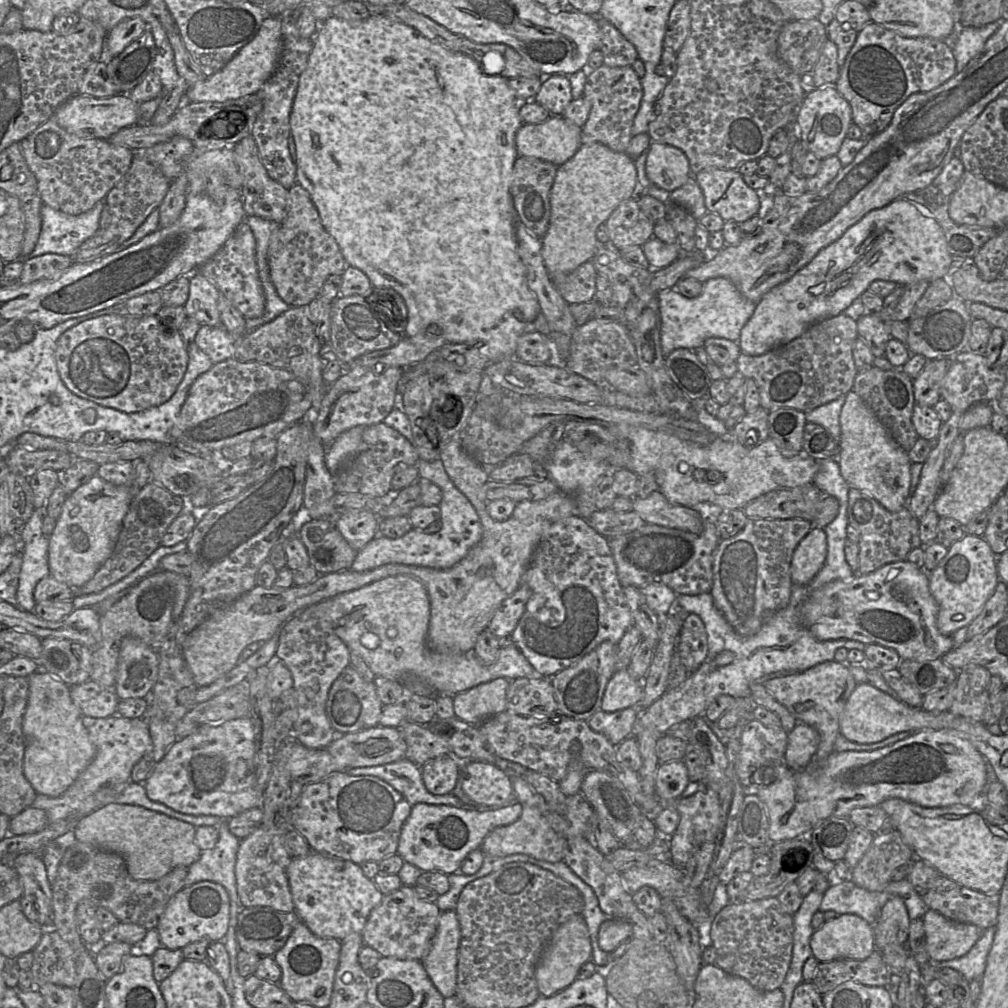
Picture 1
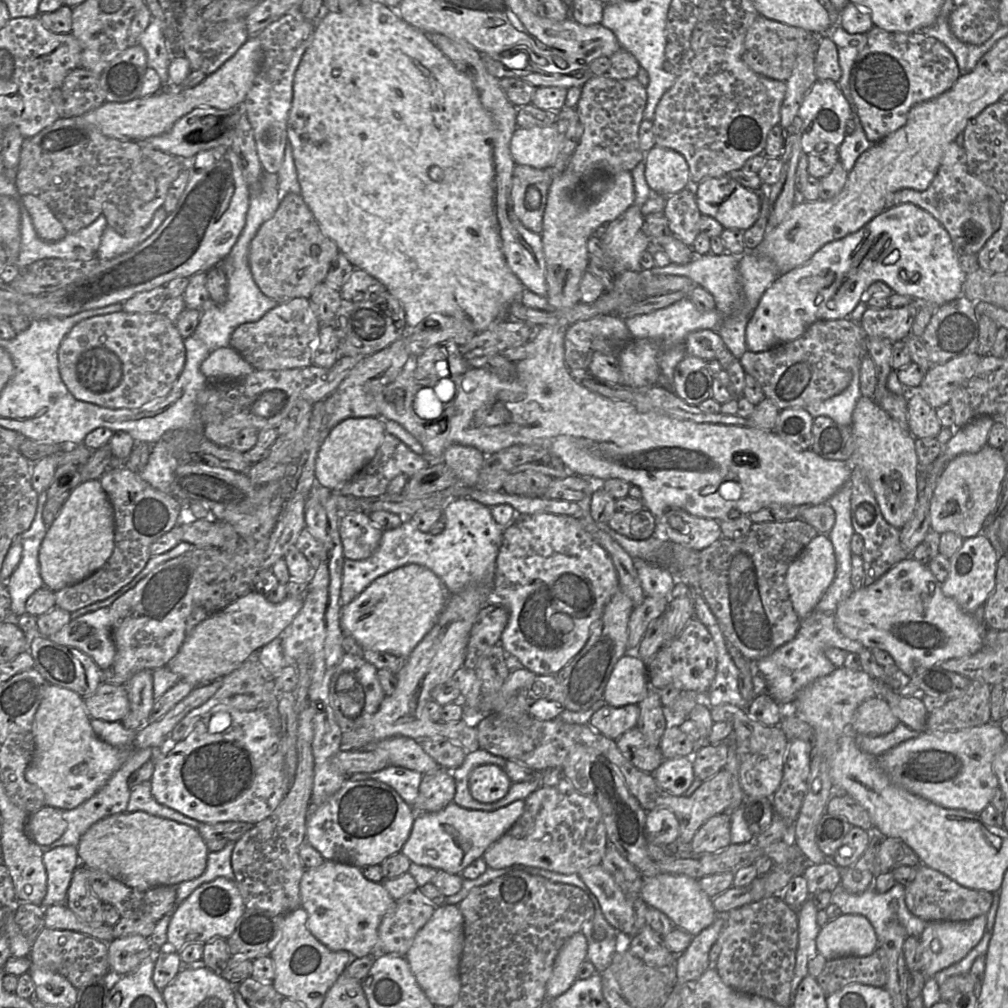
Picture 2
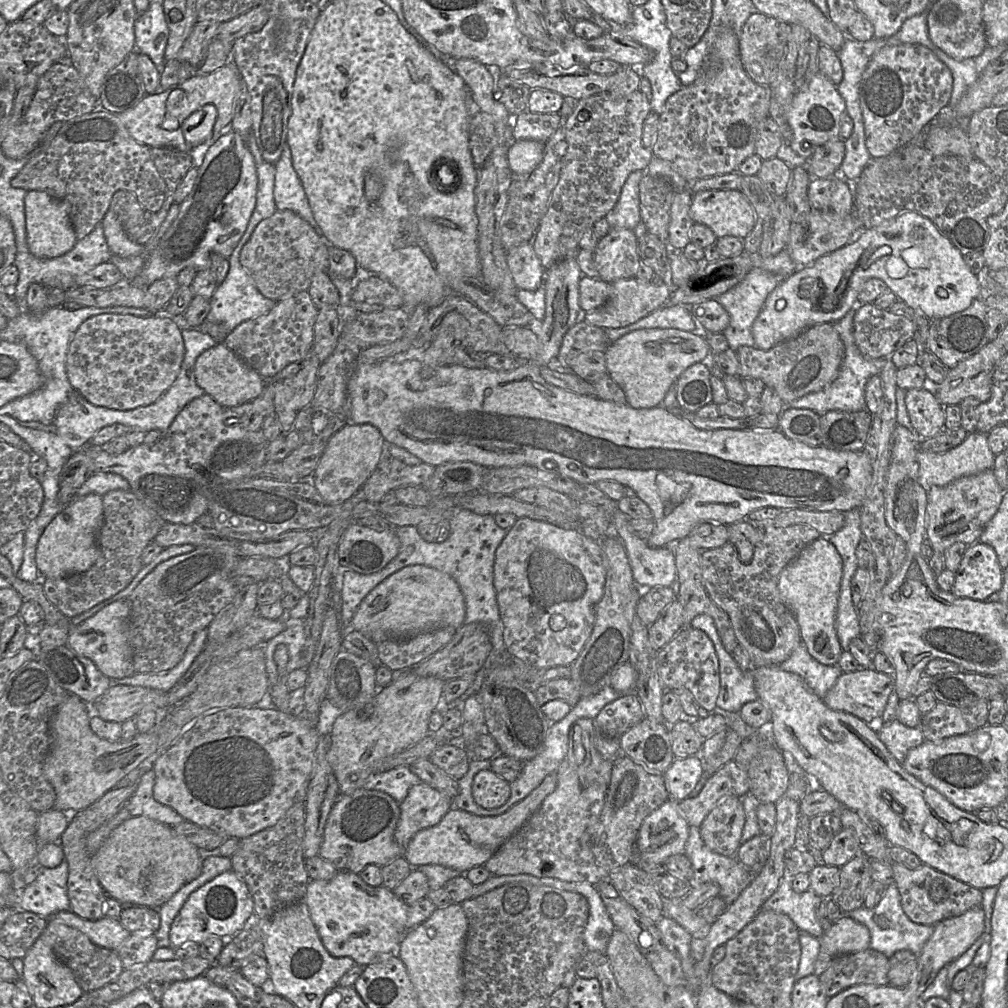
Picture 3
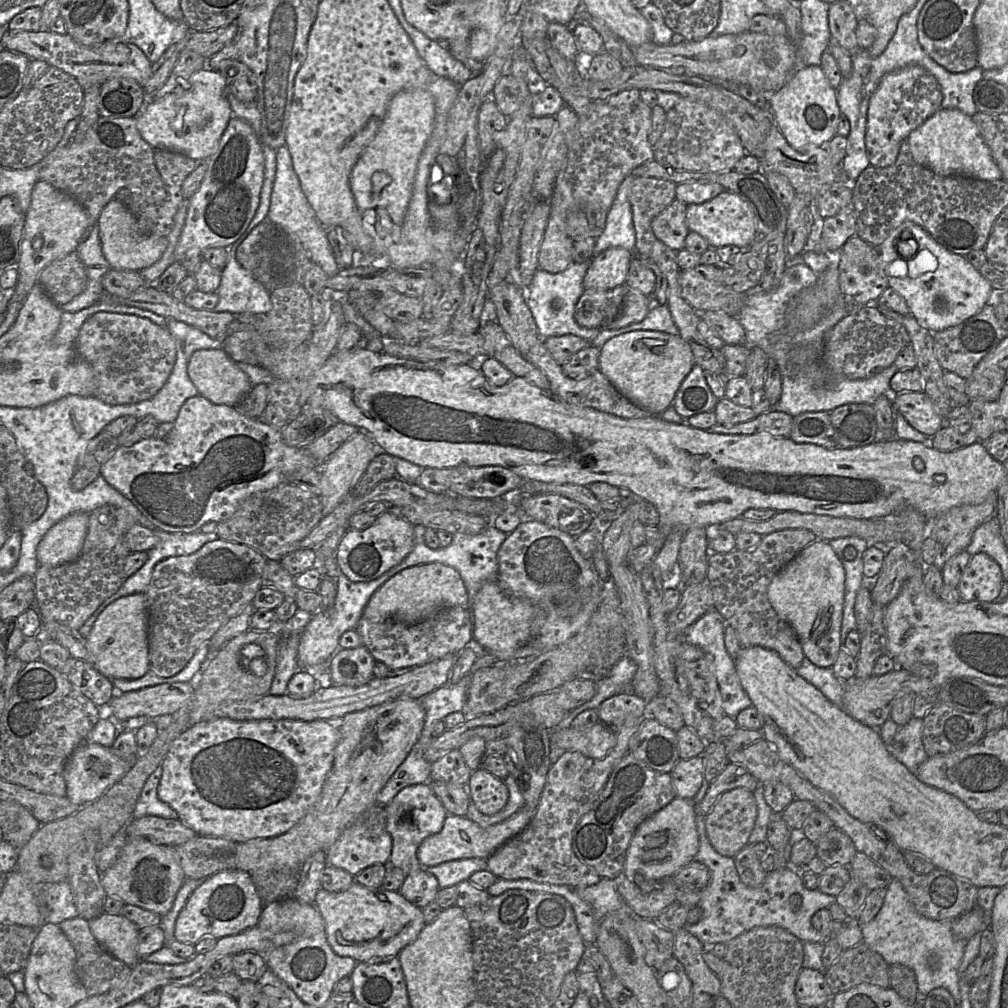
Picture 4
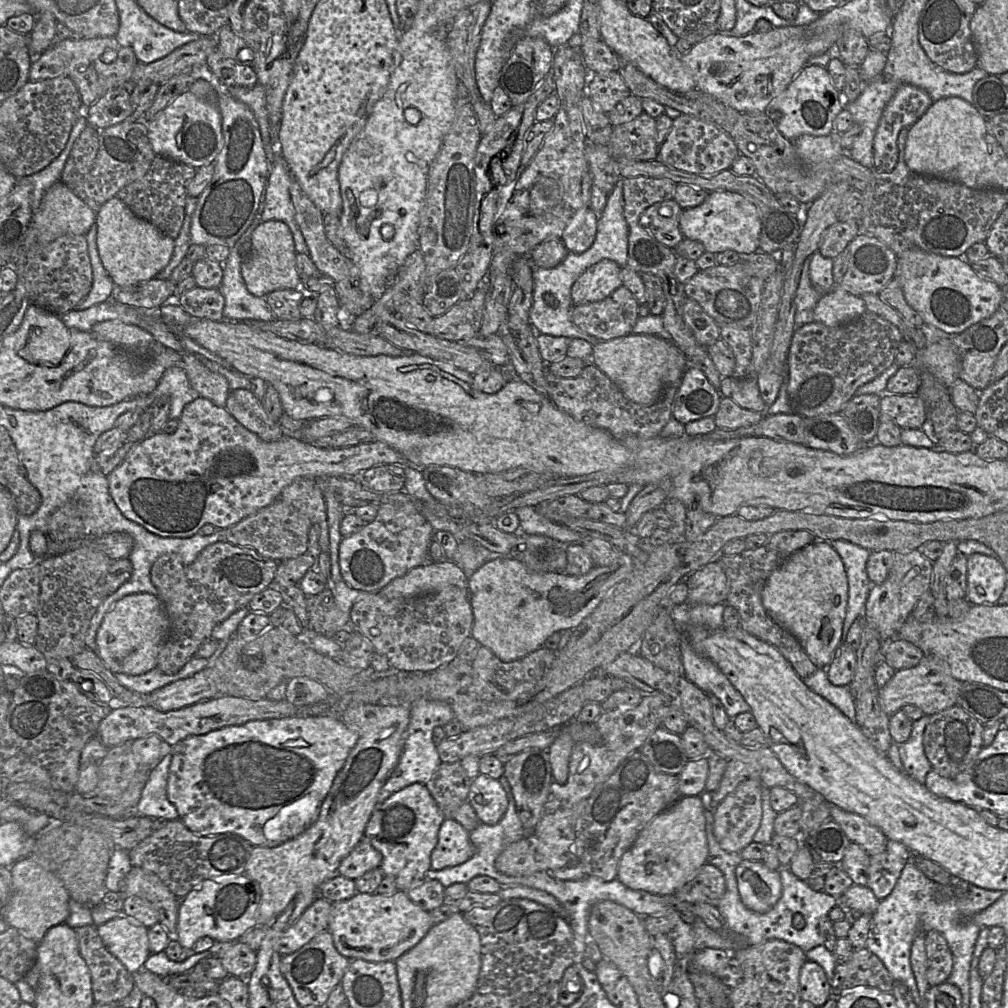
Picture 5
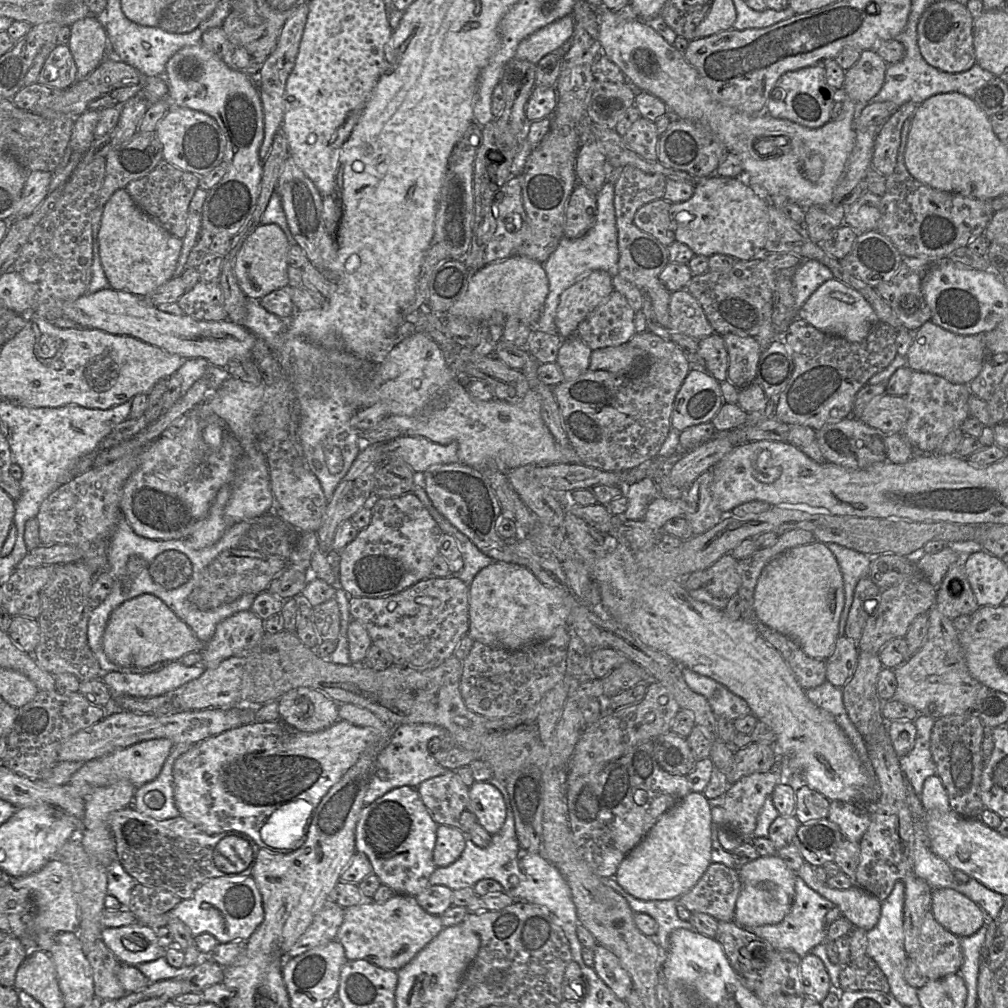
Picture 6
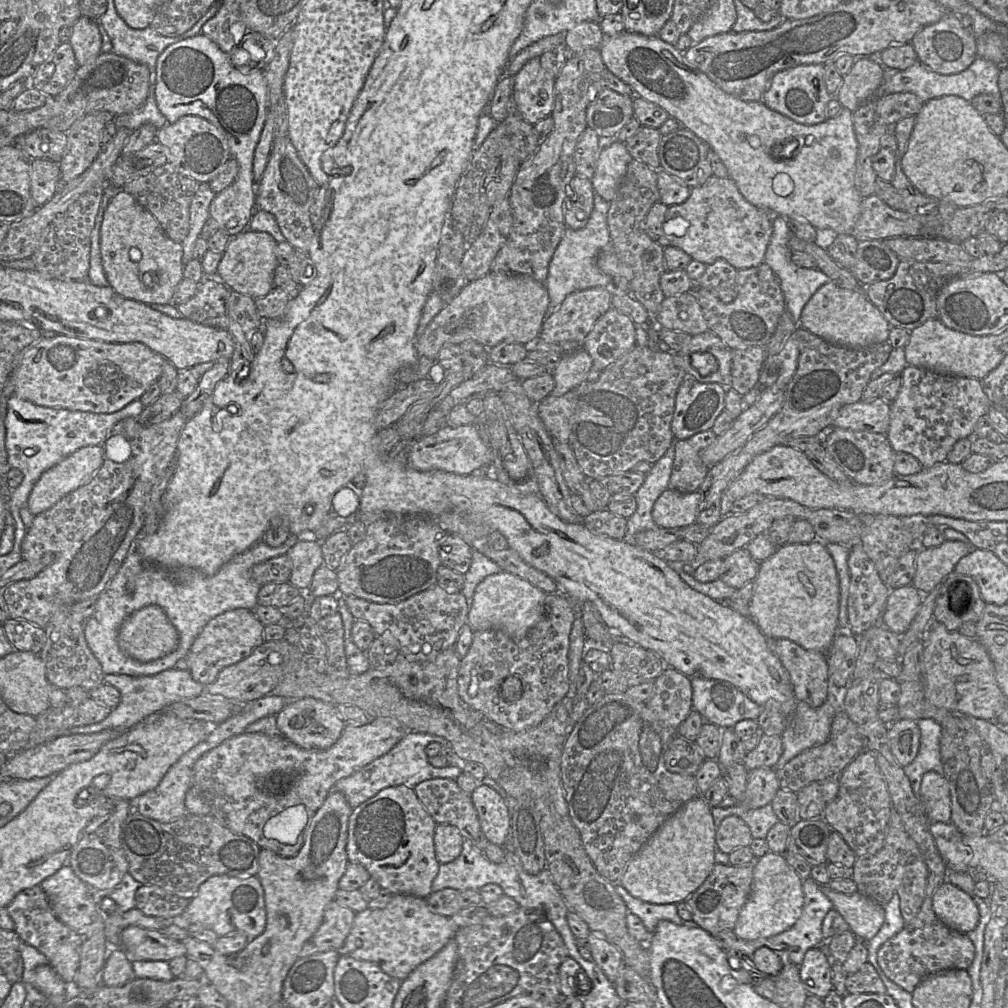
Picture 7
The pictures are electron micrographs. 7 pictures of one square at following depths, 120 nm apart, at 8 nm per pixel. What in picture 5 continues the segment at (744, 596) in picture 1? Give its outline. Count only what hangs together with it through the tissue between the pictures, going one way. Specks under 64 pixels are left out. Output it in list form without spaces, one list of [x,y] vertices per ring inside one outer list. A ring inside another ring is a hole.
[[[806,530],[780,531],[769,537],[761,547],[745,550],[734,556],[721,553],[714,560],[721,564],[729,583],[729,593],[725,604],[733,606],[739,613],[740,628],[745,632],[775,646],[792,665],[797,675],[804,679],[818,668],[809,658],[800,642],[788,630],[784,629],[767,614],[761,600],[762,589],[770,574],[778,568],[790,555],[812,543],[816,538]]]

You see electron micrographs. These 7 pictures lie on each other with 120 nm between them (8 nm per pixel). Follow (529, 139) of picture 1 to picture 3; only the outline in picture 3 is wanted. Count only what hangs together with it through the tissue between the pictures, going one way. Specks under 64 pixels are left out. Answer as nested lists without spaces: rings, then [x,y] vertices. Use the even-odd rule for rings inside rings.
[[[516,140],[510,145],[507,157],[516,177],[527,177],[541,163],[545,143],[535,140]]]

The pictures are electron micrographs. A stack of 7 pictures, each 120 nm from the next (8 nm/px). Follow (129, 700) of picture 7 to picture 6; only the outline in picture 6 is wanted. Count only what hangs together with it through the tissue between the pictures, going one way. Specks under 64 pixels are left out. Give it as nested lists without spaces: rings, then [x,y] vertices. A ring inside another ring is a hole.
[[[175,660],[150,673],[108,672],[102,680],[113,699],[105,706],[106,716],[124,711],[117,704],[117,699],[123,695],[157,697],[170,694],[187,682],[199,678],[205,669],[204,666],[185,666],[180,660]]]

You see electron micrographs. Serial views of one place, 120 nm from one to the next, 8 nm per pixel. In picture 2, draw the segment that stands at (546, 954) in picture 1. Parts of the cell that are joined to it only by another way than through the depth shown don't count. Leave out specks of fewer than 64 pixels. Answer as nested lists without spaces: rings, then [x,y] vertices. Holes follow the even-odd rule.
[[[579,931],[560,949],[553,970],[546,984],[547,999],[554,999],[566,992],[577,980],[579,966],[587,959],[587,938]]]

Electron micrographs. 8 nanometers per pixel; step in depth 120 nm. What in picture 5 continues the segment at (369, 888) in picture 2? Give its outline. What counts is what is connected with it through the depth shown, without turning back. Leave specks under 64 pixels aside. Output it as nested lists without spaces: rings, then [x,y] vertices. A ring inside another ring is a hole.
[[[398,890],[392,895],[357,892],[349,899],[332,903],[328,930],[337,951],[349,960],[384,962],[395,961],[414,947],[432,926],[429,912]]]

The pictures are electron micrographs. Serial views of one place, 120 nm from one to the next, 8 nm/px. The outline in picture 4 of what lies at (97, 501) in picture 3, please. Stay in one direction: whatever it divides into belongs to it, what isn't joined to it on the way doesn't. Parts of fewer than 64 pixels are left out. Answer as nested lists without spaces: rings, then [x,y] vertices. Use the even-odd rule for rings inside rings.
[[[73,513],[56,523],[37,547],[39,565],[59,566],[75,561],[83,548],[90,514]]]

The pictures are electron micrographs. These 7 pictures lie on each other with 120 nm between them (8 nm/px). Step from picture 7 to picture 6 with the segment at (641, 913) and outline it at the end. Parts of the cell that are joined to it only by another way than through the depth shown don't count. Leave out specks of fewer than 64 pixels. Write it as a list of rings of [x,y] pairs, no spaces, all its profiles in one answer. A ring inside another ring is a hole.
[[[601,877],[601,881],[619,893],[628,902],[634,913],[645,913],[656,920],[658,931],[654,939],[665,953],[669,949],[670,936],[674,930],[695,931],[690,922],[679,918],[677,914],[678,899],[644,901],[627,893],[615,878]]]

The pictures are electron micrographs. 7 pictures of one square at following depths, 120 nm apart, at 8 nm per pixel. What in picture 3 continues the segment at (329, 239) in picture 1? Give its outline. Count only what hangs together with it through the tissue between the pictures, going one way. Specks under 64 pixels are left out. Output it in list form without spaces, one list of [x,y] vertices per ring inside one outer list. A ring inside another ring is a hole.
[[[277,210],[271,217],[262,220],[250,239],[243,246],[239,261],[253,279],[259,292],[275,302],[307,291],[312,277],[319,272],[328,272],[329,243],[307,221],[291,210]]]

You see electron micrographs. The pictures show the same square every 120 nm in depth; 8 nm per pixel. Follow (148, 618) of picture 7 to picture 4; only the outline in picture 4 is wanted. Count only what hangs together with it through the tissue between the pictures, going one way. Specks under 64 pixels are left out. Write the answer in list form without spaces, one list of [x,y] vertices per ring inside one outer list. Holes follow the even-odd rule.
[[[145,593],[120,597],[110,603],[96,619],[88,637],[90,663],[105,677],[138,679],[149,670],[148,605]]]

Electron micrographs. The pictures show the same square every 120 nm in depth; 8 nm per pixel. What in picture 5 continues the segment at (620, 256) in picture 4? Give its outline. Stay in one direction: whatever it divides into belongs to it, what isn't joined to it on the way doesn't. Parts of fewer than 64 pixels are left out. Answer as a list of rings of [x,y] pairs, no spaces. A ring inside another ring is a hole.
[[[604,259],[589,267],[573,284],[573,305],[601,301],[622,285],[622,268],[614,261]]]

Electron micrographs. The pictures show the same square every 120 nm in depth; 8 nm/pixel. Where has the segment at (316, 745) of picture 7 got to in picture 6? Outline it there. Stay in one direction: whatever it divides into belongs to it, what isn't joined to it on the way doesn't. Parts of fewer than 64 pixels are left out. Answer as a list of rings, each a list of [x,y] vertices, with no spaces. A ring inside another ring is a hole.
[[[298,687],[279,700],[280,719],[302,732],[327,729],[339,719],[339,705],[321,691]]]

